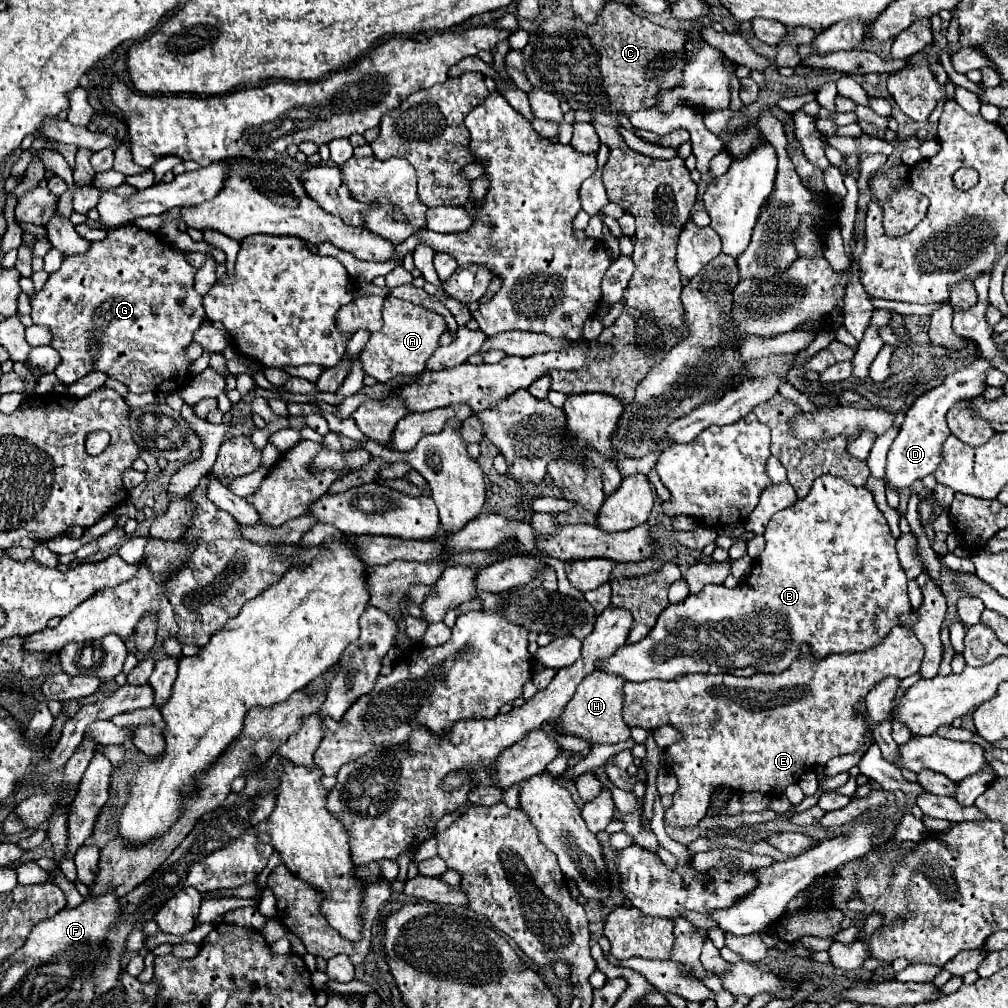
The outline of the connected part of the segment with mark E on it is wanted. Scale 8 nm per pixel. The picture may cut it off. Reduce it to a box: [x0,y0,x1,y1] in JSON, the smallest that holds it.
[622,627,924,829]

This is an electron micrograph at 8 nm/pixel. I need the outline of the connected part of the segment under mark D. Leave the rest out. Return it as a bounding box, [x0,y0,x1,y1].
[884,357,992,489]

